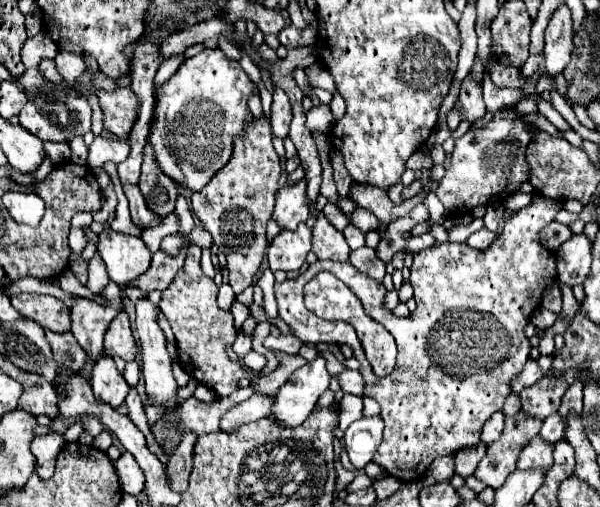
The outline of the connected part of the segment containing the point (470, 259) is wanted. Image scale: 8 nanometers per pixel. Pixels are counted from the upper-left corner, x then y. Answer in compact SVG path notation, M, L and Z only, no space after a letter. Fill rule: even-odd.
M534 193L532 205L514 213L506 221L502 233L496 237L496 241L486 251L476 251L468 247L466 243L460 243L460 245L438 243L432 249L418 251L414 255L414 265L412 265L412 287L414 287L418 307L414 313L410 313L410 317L386 315L386 309L380 309L380 285L374 279L360 273L350 263L316 261L300 277L274 285L276 301L278 301L278 315L288 323L288 327L292 329L292 335L296 335L302 343L338 341L338 343L346 343L348 347L352 347L354 357L360 361L358 371L366 383L364 397L376 399L382 407L380 417L384 419L384 439L372 461L380 465L388 475L404 483L420 479L436 457L440 455L452 457L460 449L480 443L482 425L490 419L494 411L502 409L504 399L510 395L508 383L524 369L524 363L528 361L530 341L524 337L524 325L528 323L532 311L538 307L536 291L542 291L544 287L556 281L554 255L550 253L550 249L546 249L538 241L538 231L550 221L554 221L560 209L562 209L560 201ZM320 271L330 271L332 275L340 275L346 287L350 287L352 293L364 303L364 311L368 313L368 317L384 325L390 331L390 335L396 339L398 363L396 363L396 369L388 377L384 379L376 377L372 373L372 367L364 363L360 341L352 325L344 321L320 319L312 311L306 309L302 289L312 279L312 275Z

